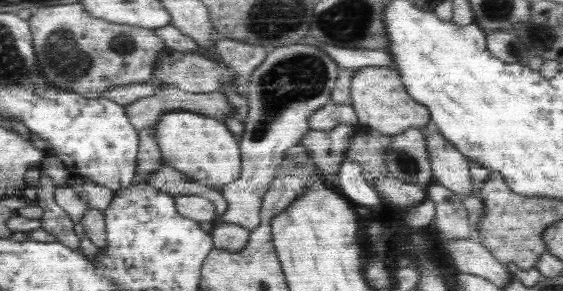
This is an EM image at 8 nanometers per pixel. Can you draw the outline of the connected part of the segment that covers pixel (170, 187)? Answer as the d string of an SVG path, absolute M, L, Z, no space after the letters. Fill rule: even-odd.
M166 164L162 165L156 173L152 173L144 183L173 196L196 195L207 198L215 203L218 216L228 209L228 202L220 190L189 180L181 171L174 170Z

